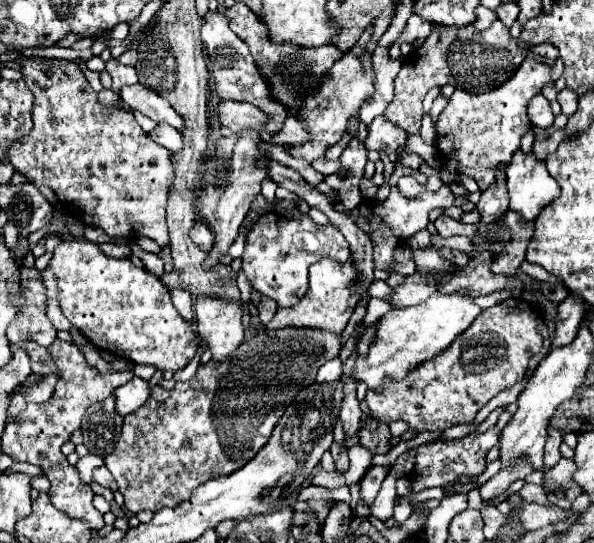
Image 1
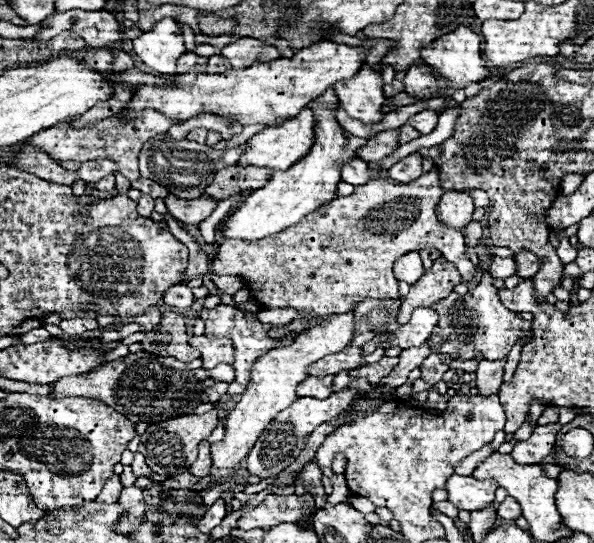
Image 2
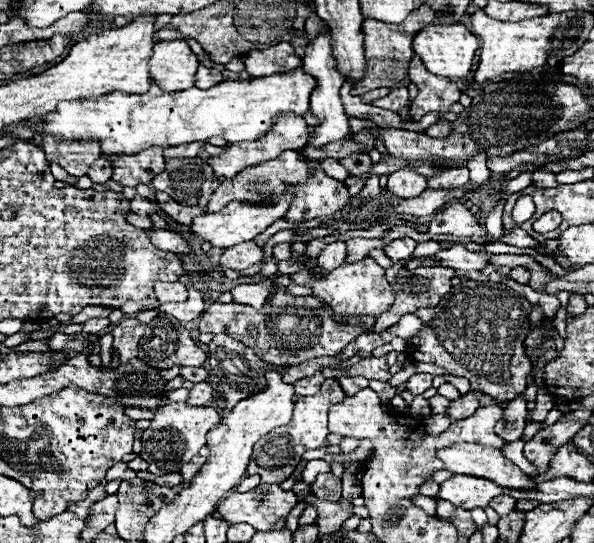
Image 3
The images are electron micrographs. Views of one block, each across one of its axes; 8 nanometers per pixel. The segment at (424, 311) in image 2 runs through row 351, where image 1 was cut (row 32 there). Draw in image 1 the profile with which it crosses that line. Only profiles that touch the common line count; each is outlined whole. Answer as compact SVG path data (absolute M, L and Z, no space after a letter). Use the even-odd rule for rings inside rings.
M374 26L366 28L362 32L360 40L356 42L356 46L350 48L344 54L344 58L340 58L340 62L336 62L336 66L332 66L332 70L328 74L328 80L324 82L324 86L318 92L318 96L326 102L326 106L316 108L316 106L320 106L320 100L318 100L318 104L312 104L308 100L308 104L304 104L304 110L300 110L298 118L304 118L308 122L308 130L312 130L312 142L306 142L304 146L288 146L292 156L304 158L308 162L312 162L316 158L322 158L324 150L328 146L336 144L342 138L342 134L348 128L348 120L360 112L360 106L368 98L372 98L376 72L374 72L374 64L372 64L372 52L366 52L366 46L368 46L368 42L372 38L372 30L374 30Z

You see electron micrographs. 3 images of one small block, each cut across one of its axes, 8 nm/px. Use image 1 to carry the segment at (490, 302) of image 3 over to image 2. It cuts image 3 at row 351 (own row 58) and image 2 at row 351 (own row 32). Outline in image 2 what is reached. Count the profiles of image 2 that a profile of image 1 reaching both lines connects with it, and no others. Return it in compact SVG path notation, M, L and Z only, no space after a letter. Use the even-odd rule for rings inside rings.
M480 240L480 244L476 246L476 254L482 271L482 280L476 288L472 288L468 294L456 294L452 292L448 298L432 304L432 310L438 312L438 324L428 340L430 344L430 352L436 354L448 354L454 360L474 360L476 352L484 352L484 360L500 360L506 358L508 352L512 350L514 344L518 342L528 342L532 340L532 324L528 320L522 320L516 312L504 308L504 304L498 300L496 288L492 286L492 276L488 273L492 255L488 252L488 246L484 244L484 240ZM468 304L468 306L466 306ZM468 308L474 312L468 312ZM468 316L474 316L476 320L476 328L472 328L472 320L468 320Z

